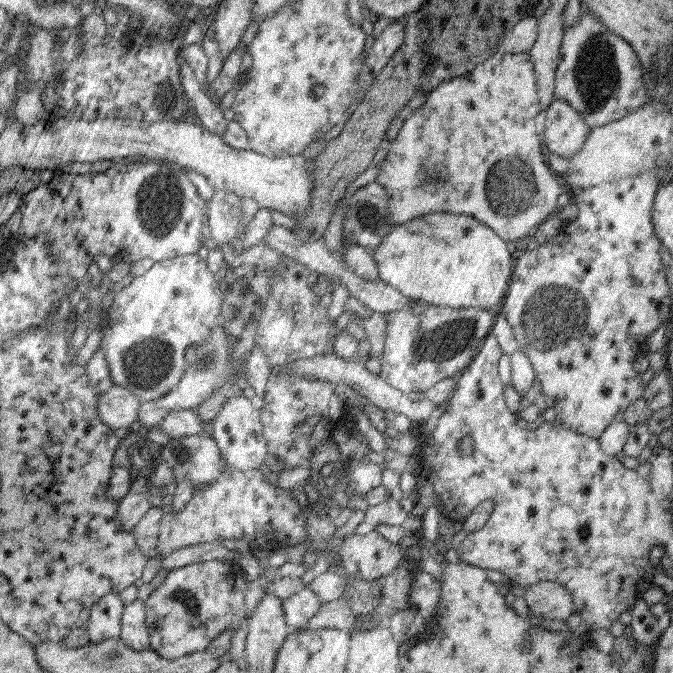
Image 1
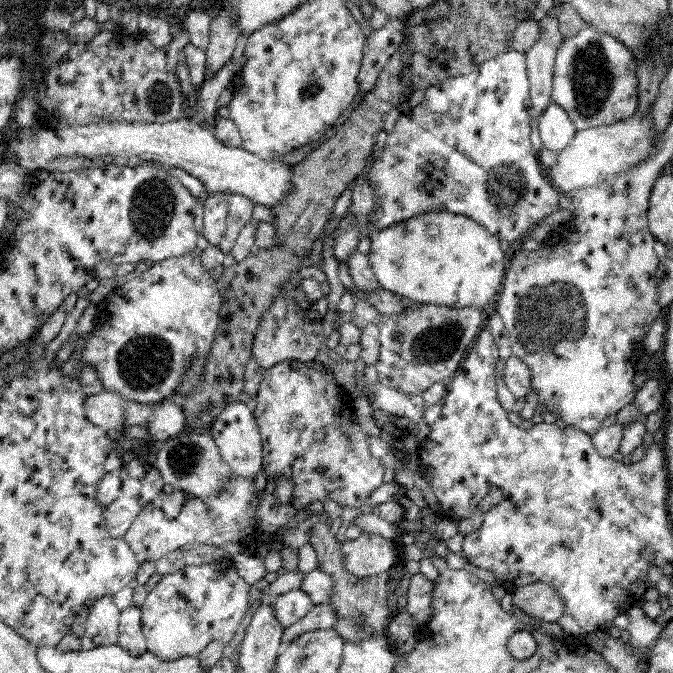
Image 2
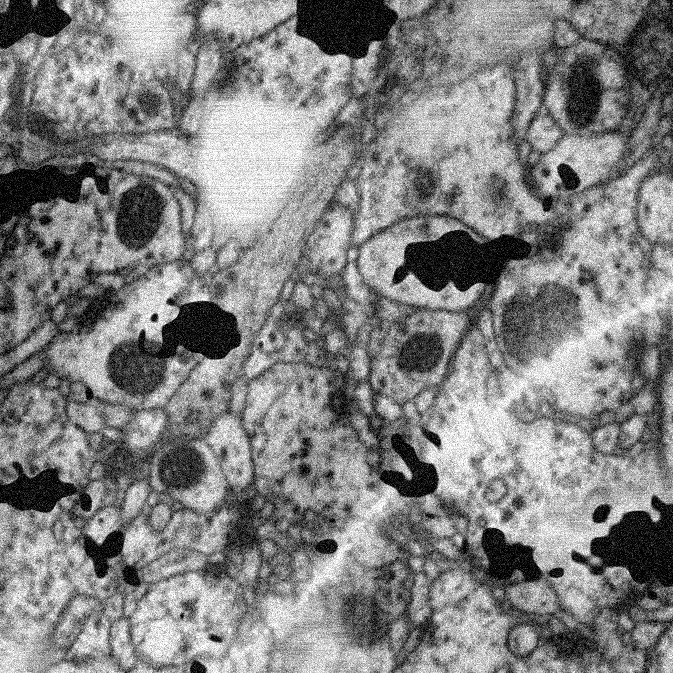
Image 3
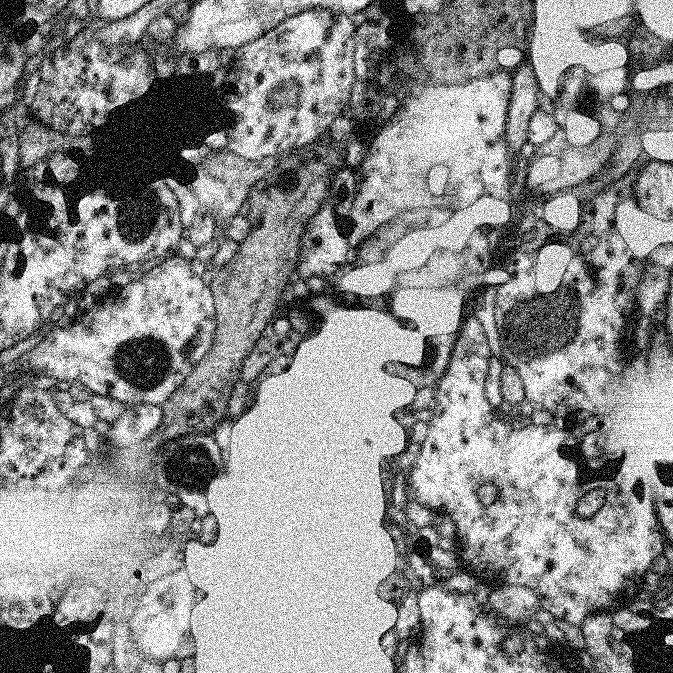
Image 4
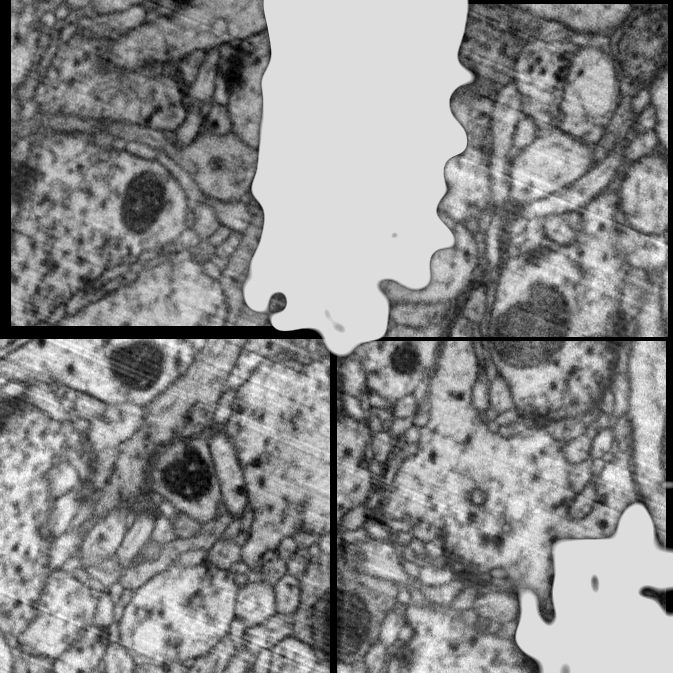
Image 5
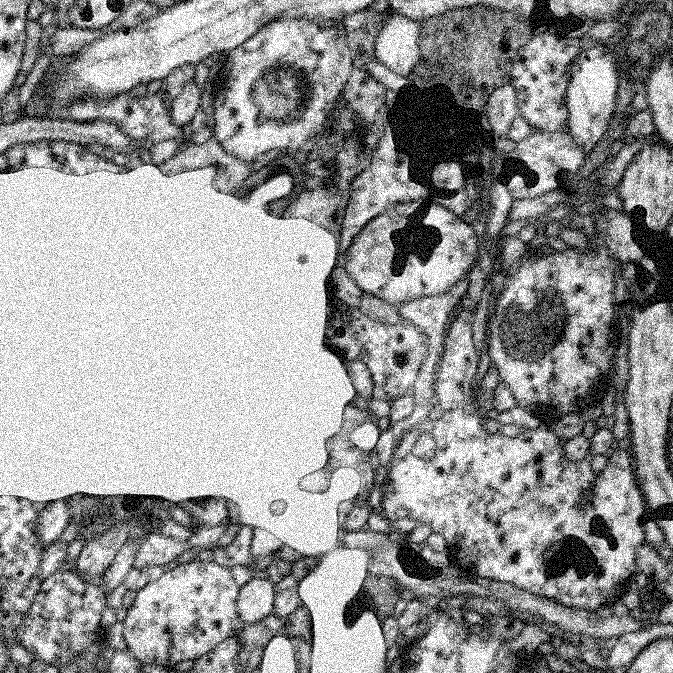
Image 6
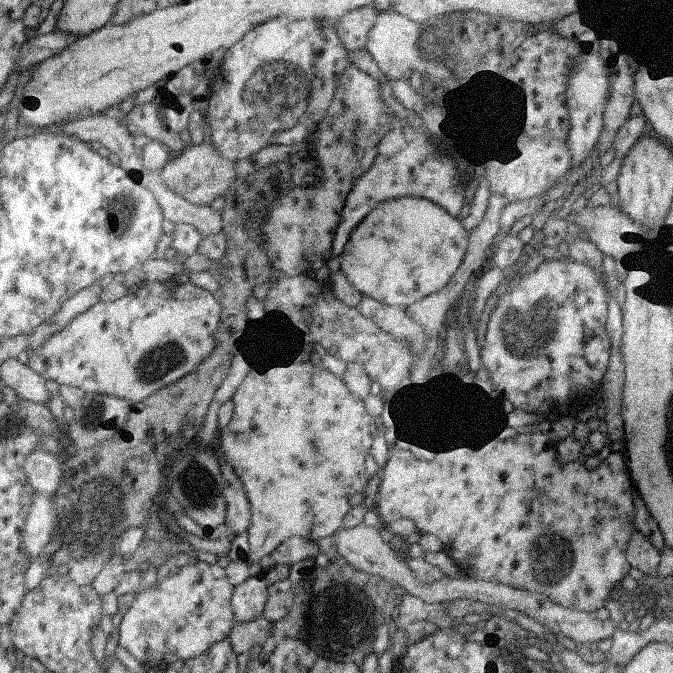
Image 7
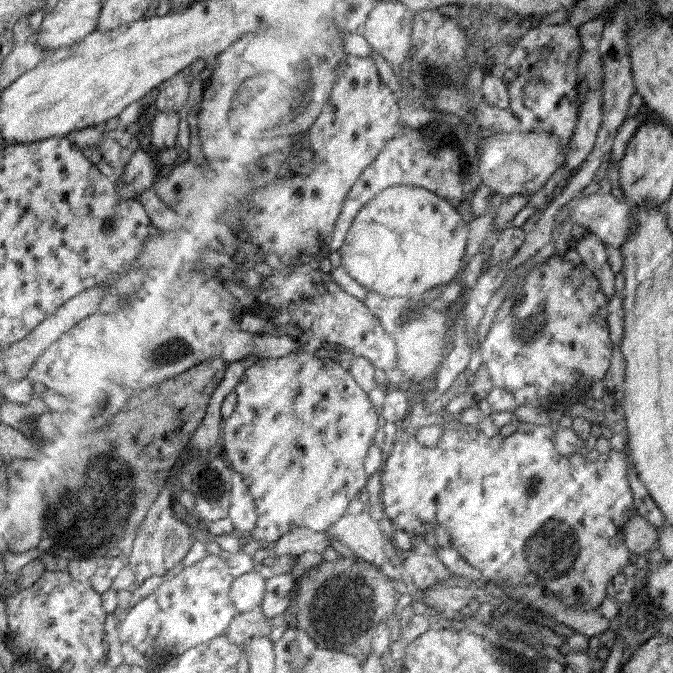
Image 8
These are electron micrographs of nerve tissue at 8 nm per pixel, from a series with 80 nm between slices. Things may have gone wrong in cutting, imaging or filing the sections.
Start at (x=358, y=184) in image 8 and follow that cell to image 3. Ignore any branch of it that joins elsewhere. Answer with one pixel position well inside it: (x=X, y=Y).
(x=453, y=154)

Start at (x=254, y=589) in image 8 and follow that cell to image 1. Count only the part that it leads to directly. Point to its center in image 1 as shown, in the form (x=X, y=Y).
(x=300, y=609)

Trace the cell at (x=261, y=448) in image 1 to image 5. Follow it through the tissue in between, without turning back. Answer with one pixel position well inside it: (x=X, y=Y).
(x=229, y=473)

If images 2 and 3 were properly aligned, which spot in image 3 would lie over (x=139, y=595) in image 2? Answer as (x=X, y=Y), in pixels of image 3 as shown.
(x=133, y=600)

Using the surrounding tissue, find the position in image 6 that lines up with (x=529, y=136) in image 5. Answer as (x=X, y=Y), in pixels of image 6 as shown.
(x=535, y=132)

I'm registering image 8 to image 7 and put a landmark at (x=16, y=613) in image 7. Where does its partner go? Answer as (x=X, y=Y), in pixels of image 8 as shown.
(x=22, y=604)

